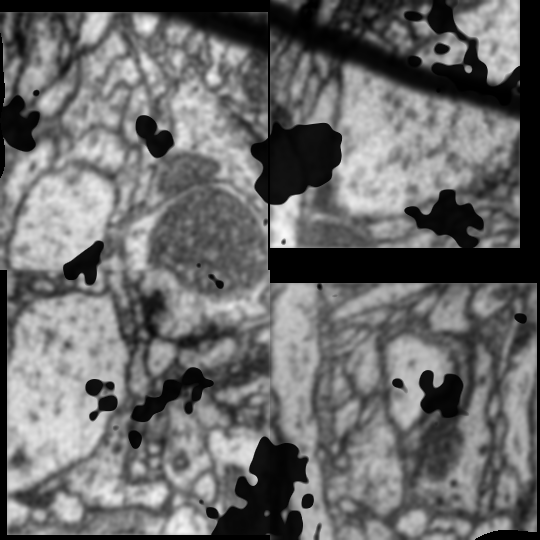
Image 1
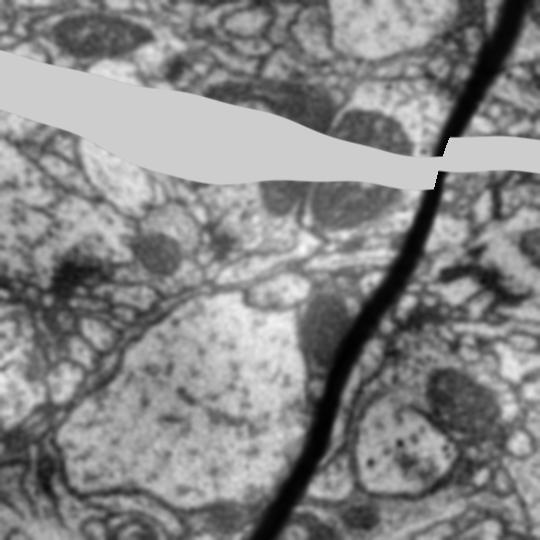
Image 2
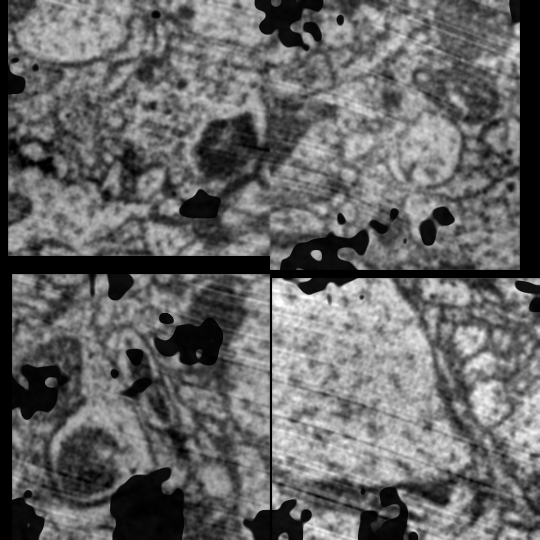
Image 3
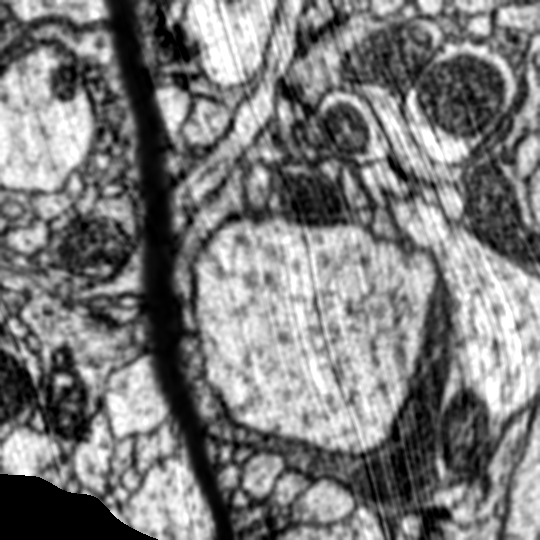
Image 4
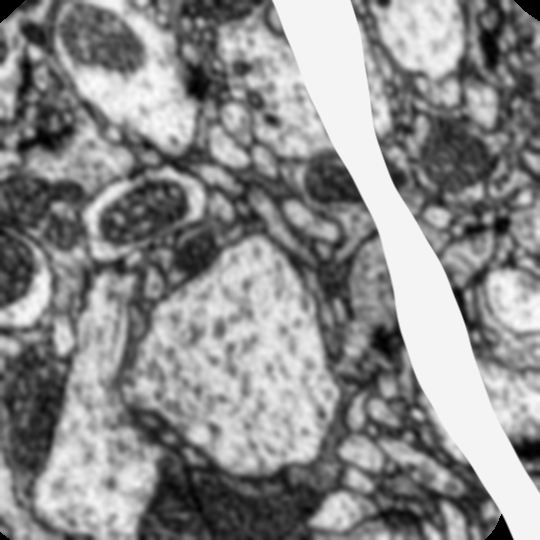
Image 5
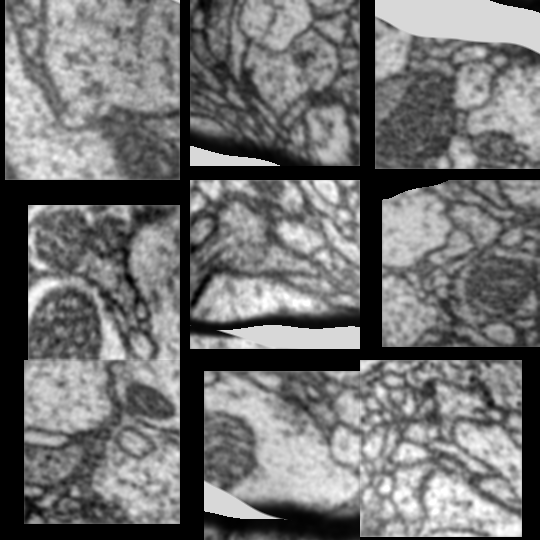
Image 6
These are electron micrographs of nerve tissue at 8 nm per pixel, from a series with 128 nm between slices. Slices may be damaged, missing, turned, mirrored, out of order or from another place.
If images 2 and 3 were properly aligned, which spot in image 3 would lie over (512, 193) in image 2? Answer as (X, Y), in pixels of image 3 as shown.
(48, 165)

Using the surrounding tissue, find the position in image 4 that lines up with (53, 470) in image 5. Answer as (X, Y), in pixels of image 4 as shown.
(517, 281)

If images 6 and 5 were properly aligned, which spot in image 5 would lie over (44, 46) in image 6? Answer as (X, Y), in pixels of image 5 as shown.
(155, 304)

